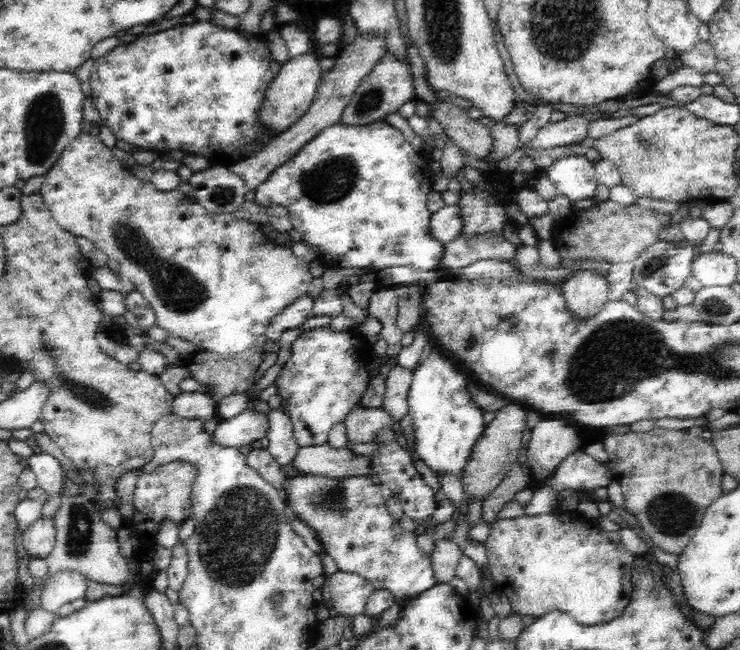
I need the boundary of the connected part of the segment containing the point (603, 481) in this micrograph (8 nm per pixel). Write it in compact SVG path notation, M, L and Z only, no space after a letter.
M581 449L569 454L548 481L559 493L566 488L574 492L592 492L596 488L607 487L612 480L611 469L606 464L598 463Z

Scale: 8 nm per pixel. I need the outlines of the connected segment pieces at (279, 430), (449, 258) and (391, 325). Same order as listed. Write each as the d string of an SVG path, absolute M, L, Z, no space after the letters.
M280 406L270 410L267 420L269 423L267 451L272 454L280 467L292 466L300 445L295 441L290 417L284 412L283 406Z
M474 234L472 237L464 239L459 235L455 240L447 242L444 260L438 269L454 272L479 260L512 261L518 252L518 246L510 244L503 236Z
M379 284L369 299L369 315L382 323L381 337L388 343L387 357L396 357L402 350L403 331L397 327L398 295L392 286Z

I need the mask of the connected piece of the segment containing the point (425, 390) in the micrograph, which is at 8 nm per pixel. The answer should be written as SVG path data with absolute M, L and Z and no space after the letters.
M430 349L429 355L413 370L407 403L415 434L414 448L418 458L438 476L450 473L462 478L487 427L483 408L466 393L469 383L468 375L452 366L438 350Z

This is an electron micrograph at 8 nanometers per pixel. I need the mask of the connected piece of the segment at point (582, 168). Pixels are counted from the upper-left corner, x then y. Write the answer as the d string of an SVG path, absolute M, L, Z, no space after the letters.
M570 155L556 159L542 173L553 182L556 191L570 199L594 198L598 185L595 163L585 155Z

